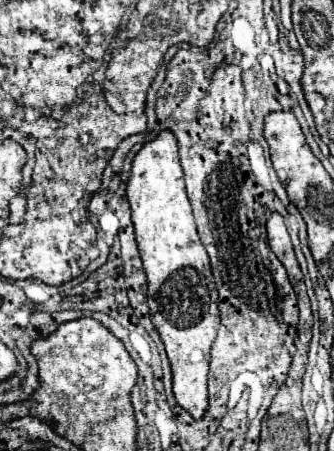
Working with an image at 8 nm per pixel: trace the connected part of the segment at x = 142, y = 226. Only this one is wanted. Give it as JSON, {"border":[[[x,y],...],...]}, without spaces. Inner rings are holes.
{"border":[[[162,131],[138,151],[132,161],[126,197],[132,209],[140,259],[148,277],[150,319],[160,333],[174,373],[174,397],[182,409],[194,419],[200,419],[208,407],[206,375],[210,347],[220,327],[218,293],[208,253],[196,233],[184,189],[184,173],[178,163],[178,145],[170,131]]]}

